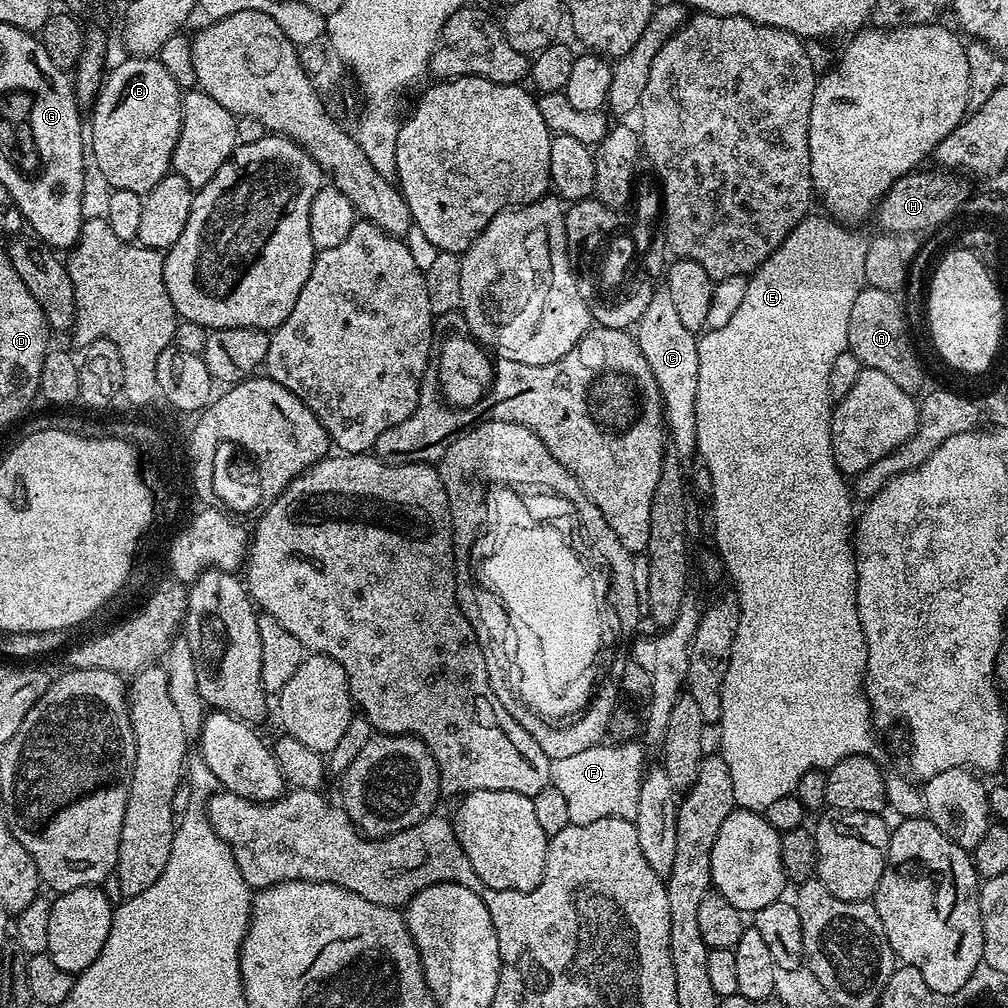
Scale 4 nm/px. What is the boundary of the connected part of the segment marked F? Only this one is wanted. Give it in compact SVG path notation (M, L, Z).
M638 740L621 741L606 746L596 744L572 757L549 763L548 777L551 787L561 791L569 808L569 823L585 825L606 817L625 817L633 821L638 812L638 796L646 772L645 745Z

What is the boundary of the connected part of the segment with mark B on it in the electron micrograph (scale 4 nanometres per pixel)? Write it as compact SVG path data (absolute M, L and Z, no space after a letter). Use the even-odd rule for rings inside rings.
M133 56L124 58L116 69L109 71L96 95L92 109L92 128L90 124L90 160L96 163L102 179L109 189L130 190L145 193L154 190L158 182L168 175L172 166L174 146L178 146L178 134L182 130L182 89L170 78L166 66L159 58Z

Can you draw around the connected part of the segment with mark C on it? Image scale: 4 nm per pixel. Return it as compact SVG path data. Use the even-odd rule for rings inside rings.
M662 286L657 287L650 298L650 306L634 326L636 344L642 350L646 362L650 362L650 374L658 382L660 397L664 403L666 432L671 447L684 458L696 452L696 403L698 402L698 346L697 333L686 326L670 302L670 294Z

